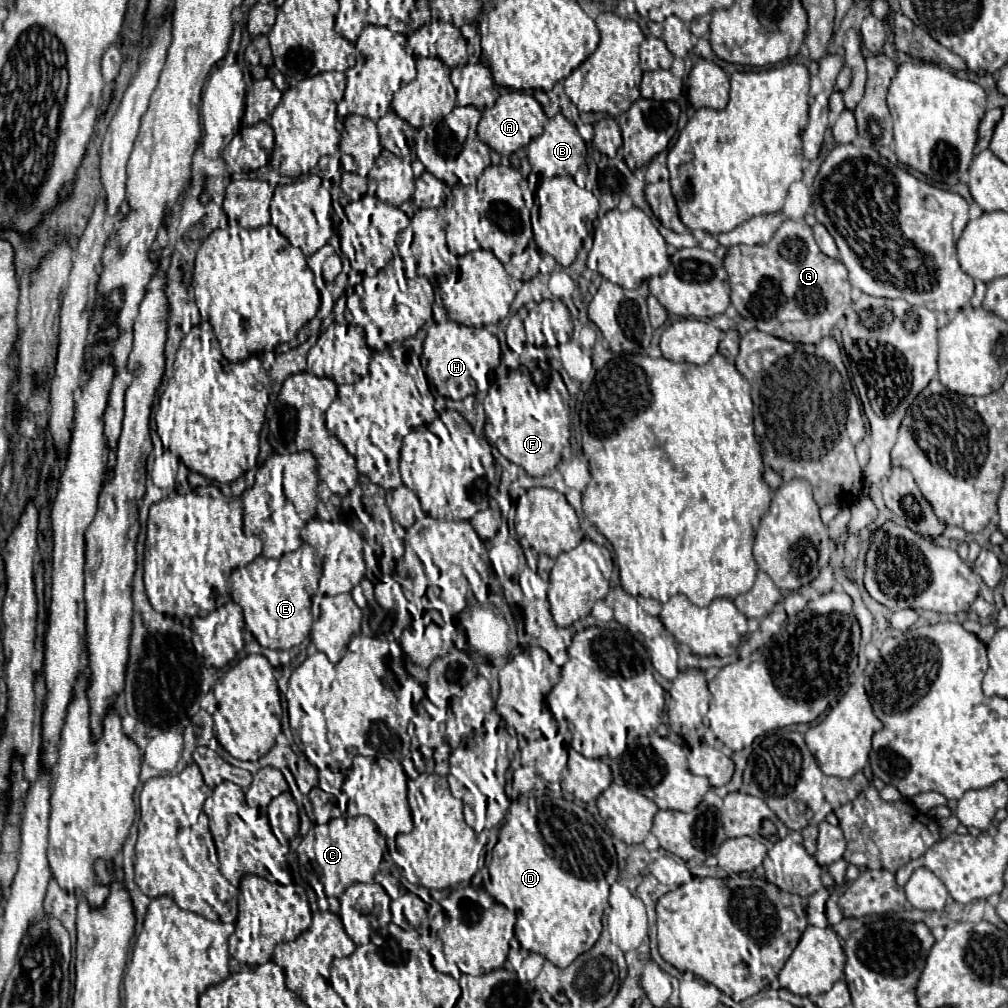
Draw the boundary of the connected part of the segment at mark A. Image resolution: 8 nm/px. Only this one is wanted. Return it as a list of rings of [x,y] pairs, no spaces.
[[[510,90],[506,94],[502,94],[492,108],[486,108],[482,112],[482,118],[478,124],[478,138],[482,142],[486,142],[492,150],[496,150],[498,154],[512,154],[518,148],[528,145],[538,134],[542,134],[546,120],[548,118],[546,118],[540,102],[534,96],[530,96],[526,92]]]

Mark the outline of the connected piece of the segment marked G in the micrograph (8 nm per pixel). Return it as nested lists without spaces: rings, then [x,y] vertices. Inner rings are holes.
[[[784,220],[768,244],[762,246],[742,244],[728,248],[728,254],[724,256],[724,268],[730,276],[728,278],[730,300],[736,306],[736,310],[744,318],[754,322],[758,330],[784,338],[788,342],[804,342],[804,344],[820,342],[820,336],[828,334],[828,330],[834,326],[834,320],[840,316],[844,306],[850,304],[850,282],[844,264],[830,260],[818,250],[812,236],[812,228],[804,220],[798,222]]]

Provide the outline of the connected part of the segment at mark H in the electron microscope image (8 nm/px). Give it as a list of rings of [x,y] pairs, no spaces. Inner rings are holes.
[[[446,319],[428,328],[420,362],[426,378],[434,384],[430,384],[430,389],[435,399],[434,408],[440,413],[447,408],[446,398],[462,400],[468,394],[488,392],[491,383],[496,379],[495,374],[490,372],[501,362],[501,349],[498,338],[486,328],[472,328]]]

